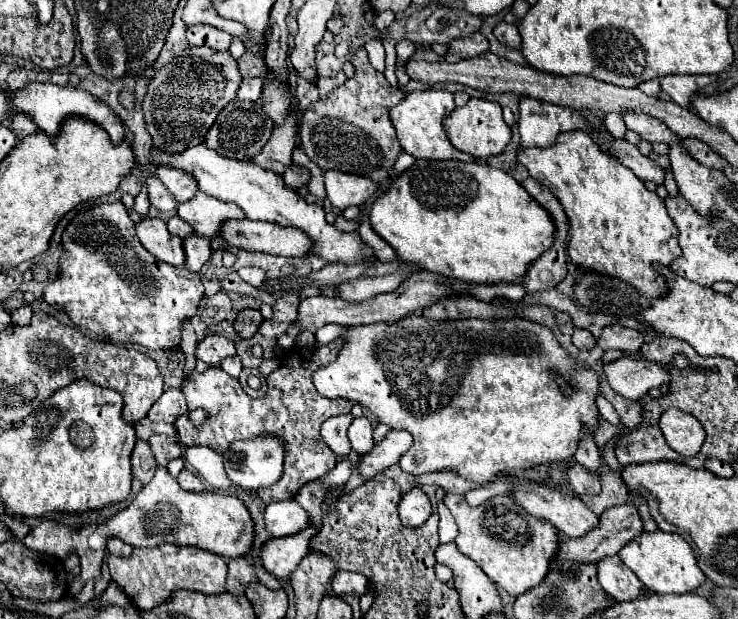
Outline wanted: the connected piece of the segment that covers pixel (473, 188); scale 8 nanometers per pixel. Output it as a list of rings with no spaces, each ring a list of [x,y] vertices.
[[[415,161],[405,173],[393,177],[391,187],[375,199],[369,215],[373,231],[395,249],[399,259],[471,283],[509,283],[523,277],[527,267],[551,247],[555,235],[549,213],[509,173],[481,161]]]

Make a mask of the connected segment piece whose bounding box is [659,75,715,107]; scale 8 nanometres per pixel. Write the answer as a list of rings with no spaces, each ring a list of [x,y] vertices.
[[[665,75],[659,79],[661,89],[681,107],[689,107],[693,93],[709,85],[715,77],[711,75]]]

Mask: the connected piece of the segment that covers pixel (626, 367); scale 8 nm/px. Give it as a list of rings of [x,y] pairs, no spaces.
[[[621,357],[603,365],[611,389],[629,401],[641,399],[651,387],[669,383],[669,371],[661,369],[661,363],[647,359]]]

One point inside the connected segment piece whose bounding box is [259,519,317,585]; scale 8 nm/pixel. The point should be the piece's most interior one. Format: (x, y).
(280, 556)

